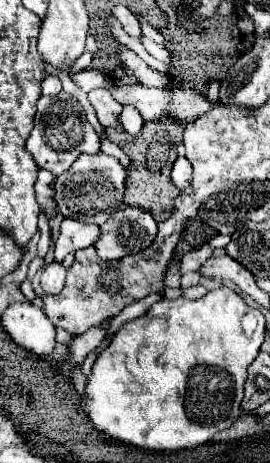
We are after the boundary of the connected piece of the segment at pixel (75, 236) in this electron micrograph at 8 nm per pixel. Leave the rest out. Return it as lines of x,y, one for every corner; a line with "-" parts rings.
64,218
60,226
60,236
54,248
54,260
62,262
68,252
76,252
93,245
96,238
98,238
98,226

